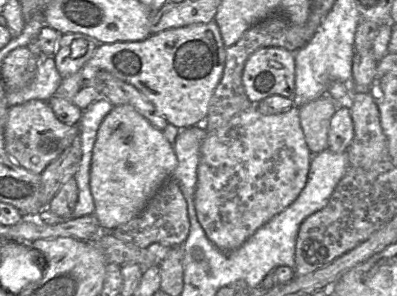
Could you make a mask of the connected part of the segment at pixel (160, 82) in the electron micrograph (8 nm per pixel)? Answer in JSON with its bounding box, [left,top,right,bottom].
[54,20,226,129]

